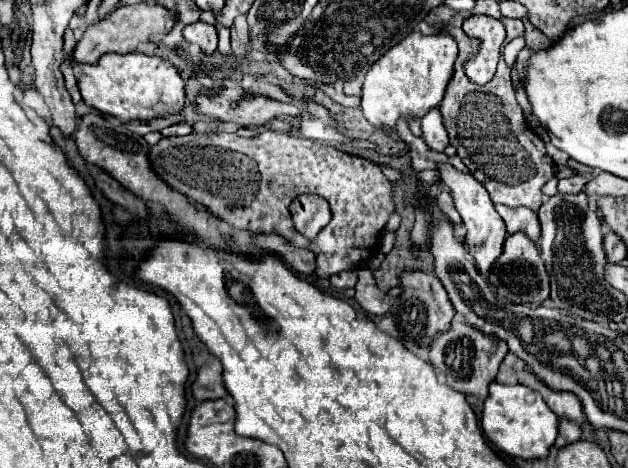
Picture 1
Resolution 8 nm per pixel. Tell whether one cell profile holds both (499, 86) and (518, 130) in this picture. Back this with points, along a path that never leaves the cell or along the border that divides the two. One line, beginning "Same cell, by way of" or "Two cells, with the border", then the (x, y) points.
Same cell, by way of (513, 106)

